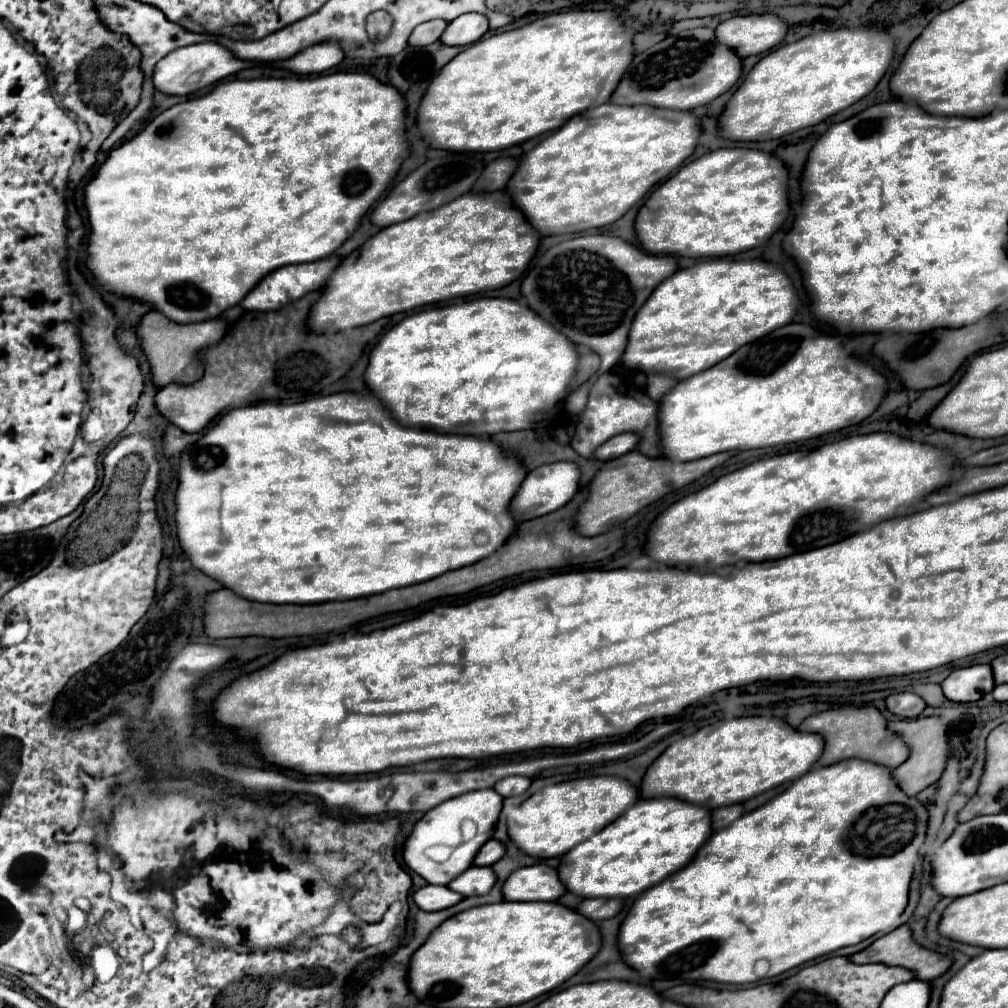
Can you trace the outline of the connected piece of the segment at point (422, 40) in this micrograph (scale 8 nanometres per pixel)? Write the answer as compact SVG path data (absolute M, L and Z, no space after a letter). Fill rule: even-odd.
M439 18L437 20L429 20L425 24L419 24L413 30L413 34L409 38L409 44L411 46L427 46L427 44L437 42L441 38L441 34L445 32L447 24L449 24L447 20L439 20Z

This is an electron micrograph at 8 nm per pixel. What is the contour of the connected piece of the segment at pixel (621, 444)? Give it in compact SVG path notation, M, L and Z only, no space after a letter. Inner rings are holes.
M617 434L599 446L595 456L597 460L613 460L635 448L637 448L637 434Z

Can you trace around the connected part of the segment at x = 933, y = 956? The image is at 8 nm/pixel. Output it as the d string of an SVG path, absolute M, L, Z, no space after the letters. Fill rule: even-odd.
M903 924L903 926L895 928L893 932L877 938L871 946L867 946L865 950L853 954L851 960L857 962L857 964L883 962L883 964L889 964L889 966L905 966L905 968L909 968L909 970L913 970L917 974L917 980L935 980L941 974L945 974L951 968L951 964L953 964L953 958L951 956L947 956L947 954L941 956L941 954L937 954L933 950L927 950L921 944L917 944L913 940L913 932L911 932L911 926L909 924Z

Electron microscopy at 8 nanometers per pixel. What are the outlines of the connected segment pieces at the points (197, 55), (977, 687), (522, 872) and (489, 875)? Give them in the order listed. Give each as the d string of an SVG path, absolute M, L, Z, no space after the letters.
M201 42L201 44L177 48L175 52L167 54L163 60L159 60L159 64L155 66L153 84L157 90L161 90L165 94L187 96L187 94L193 94L205 86L211 86L243 68L247 68L247 60L233 56L233 52L227 50L225 46L221 46L219 42Z
M975 664L953 670L943 686L943 694L953 702L975 702L995 688L993 668L989 664Z
M533 864L515 870L507 882L503 884L505 900L543 900L555 902L565 894L565 886L561 886L561 878L557 878L557 870L547 864Z
M471 866L461 876L457 876L449 884L449 888L463 896L481 896L481 894L489 894L491 888L495 886L495 882L497 882L497 874L493 868Z

